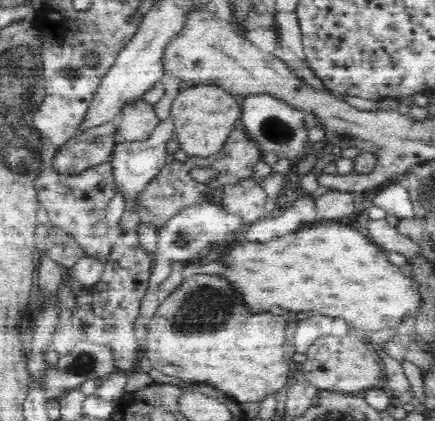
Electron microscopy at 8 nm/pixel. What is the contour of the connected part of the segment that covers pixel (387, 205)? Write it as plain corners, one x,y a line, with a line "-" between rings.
405,183
390,184
379,190
372,206
377,206
387,215
394,215
400,219
415,217
415,210

